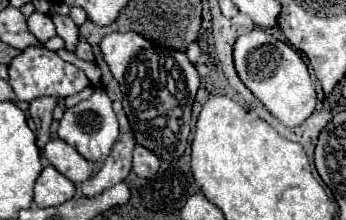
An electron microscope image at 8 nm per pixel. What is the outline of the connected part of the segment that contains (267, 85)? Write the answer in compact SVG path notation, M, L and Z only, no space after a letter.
M253 29L235 41L233 57L241 81L285 127L297 127L307 117L311 117L317 105L317 93L311 83L307 65L295 49L263 29Z

